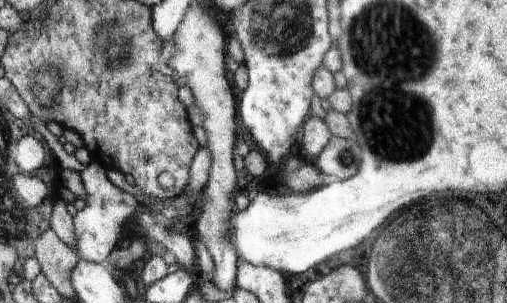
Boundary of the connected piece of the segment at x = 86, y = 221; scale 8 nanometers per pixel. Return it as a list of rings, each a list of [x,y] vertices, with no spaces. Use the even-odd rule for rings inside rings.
[[[91,162],[78,173],[78,177],[79,174],[87,194],[87,202],[86,207],[73,218],[76,243],[72,249],[79,260],[104,264],[110,253],[118,247],[126,222],[136,216],[136,206],[139,203],[132,195],[115,187],[108,180],[107,171],[102,165]]]

